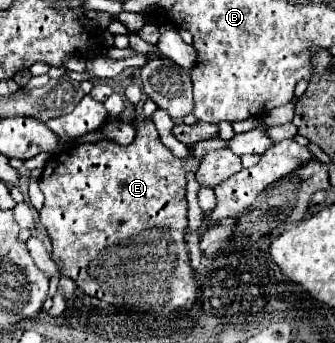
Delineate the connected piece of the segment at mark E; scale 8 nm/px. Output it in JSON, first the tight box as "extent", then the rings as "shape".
{"extent":[39,119,201,315],"shape":[[[139,119],[131,125],[137,133],[129,145],[119,145],[111,139],[79,143],[71,149],[59,151],[61,155],[57,153],[47,161],[39,179],[39,187],[45,195],[39,221],[51,237],[53,259],[59,265],[61,275],[73,279],[83,293],[117,307],[167,315],[169,311],[189,309],[197,295],[195,275],[189,265],[183,237],[187,229],[187,173],[199,169],[201,157],[175,157],[161,143],[151,119]]]}

